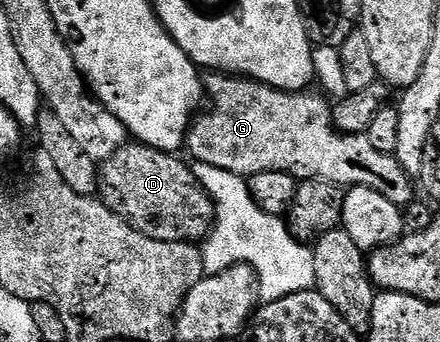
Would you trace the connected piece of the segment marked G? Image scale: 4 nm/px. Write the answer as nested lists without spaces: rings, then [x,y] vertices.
[[[212,74],[209,77],[206,80],[206,92],[210,100],[212,96],[212,109],[205,116],[200,114],[193,119],[186,141],[186,152],[193,156],[191,159],[195,163],[218,166],[218,170],[230,170],[245,178],[262,174],[262,170],[282,170],[296,177],[297,181],[325,180],[345,189],[360,185],[376,190],[399,206],[417,199],[413,177],[397,162],[395,155],[374,150],[367,135],[351,136],[337,132],[332,121],[332,104],[319,91],[283,92],[281,88],[271,88],[259,80],[231,74]]]

